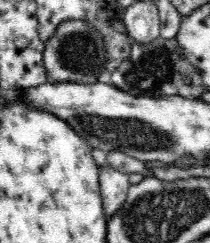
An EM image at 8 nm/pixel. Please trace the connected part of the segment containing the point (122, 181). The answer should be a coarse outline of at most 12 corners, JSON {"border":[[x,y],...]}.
{"border":[[106,162],[99,171],[106,218],[126,200],[128,173]]}

